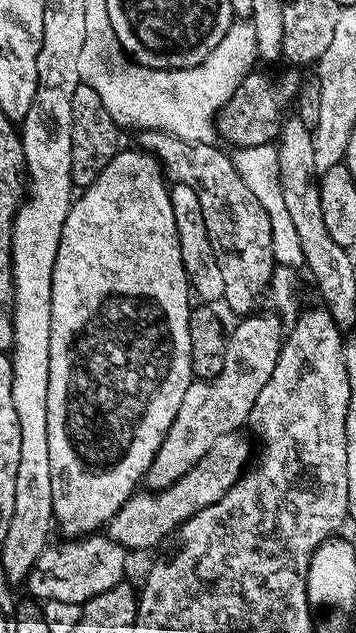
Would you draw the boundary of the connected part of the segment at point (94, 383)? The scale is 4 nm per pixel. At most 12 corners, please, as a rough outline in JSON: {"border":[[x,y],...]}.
{"border":[[158,159],[71,201],[48,368],[55,523],[143,485],[194,369]]}

